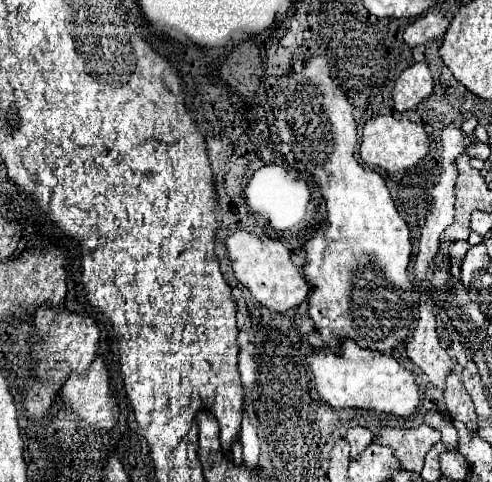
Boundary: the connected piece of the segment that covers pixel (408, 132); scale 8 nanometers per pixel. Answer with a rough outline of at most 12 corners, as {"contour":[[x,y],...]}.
{"contour":[[380,115],[364,125],[360,157],[388,173],[428,155],[420,123]]}

